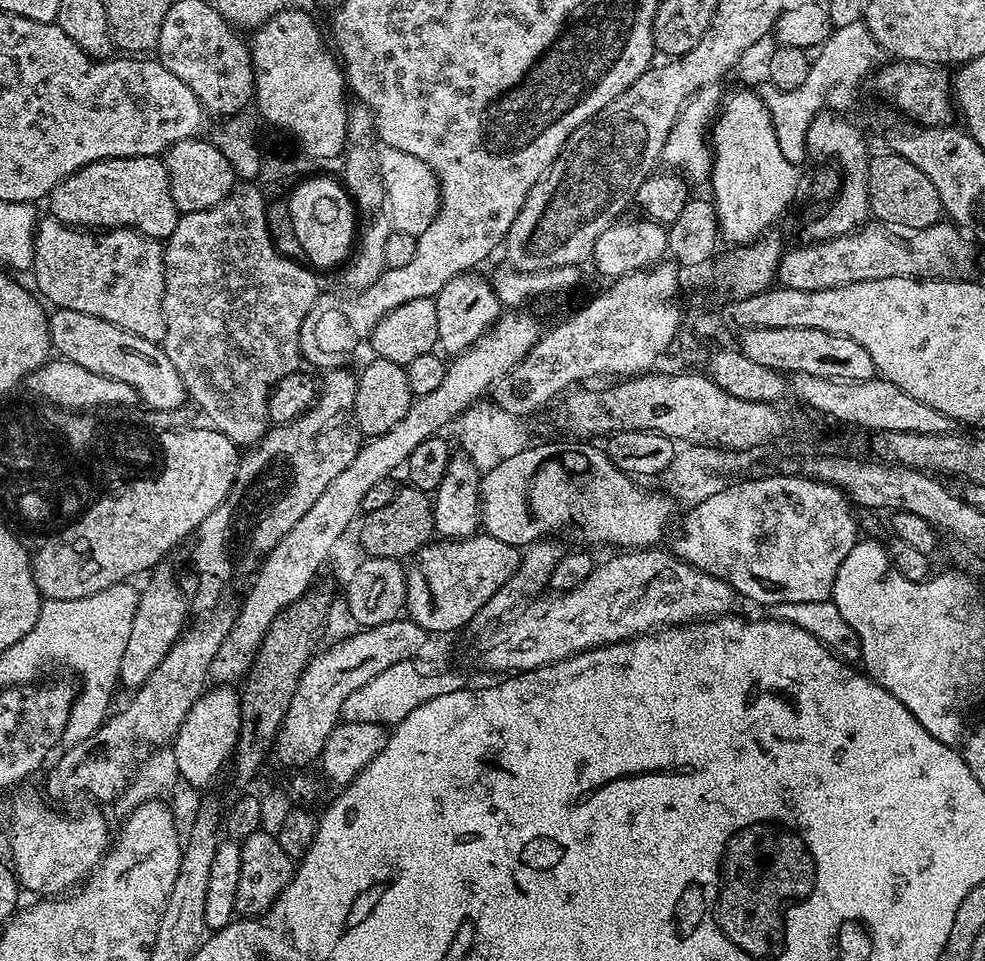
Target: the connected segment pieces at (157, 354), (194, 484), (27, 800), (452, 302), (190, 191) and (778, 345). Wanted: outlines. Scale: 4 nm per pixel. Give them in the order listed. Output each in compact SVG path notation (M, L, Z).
M65 308L55 309L49 315L48 333L52 339L52 348L59 359L78 362L78 366L92 371L93 374L126 382L126 386L133 388L147 407L157 408L159 412L175 413L176 408L186 404L182 378L178 370L174 370L174 362L166 358L160 344L138 338L138 334L130 334L130 330L114 326L114 322L94 318L94 314L82 314L78 310Z
M189 426L184 436L167 438L168 472L164 472L164 480L160 484L152 484L152 488L140 488L124 500L104 500L104 504L95 504L91 511L82 514L71 531L64 532L59 539L52 539L46 547L32 556L32 573L44 600L77 600L90 594L98 594L98 590L106 590L115 584L131 581L131 576L144 572L147 568L155 569L160 559L175 544L191 537L223 500L228 497L234 486L234 478L238 474L241 449L226 434L216 428Z
M19 792L12 800L12 833L8 836L12 847L11 867L25 893L37 892L35 895L40 898L63 897L100 867L110 847L110 824L104 820L99 807L88 808L77 816L63 816L48 808L52 806L41 793L40 797L36 792Z
M475 271L463 272L458 278L450 278L446 286L435 296L438 310L438 345L441 353L455 358L467 351L478 338L482 338L493 328L502 315L502 305L496 291L487 279L484 280Z
M193 138L174 142L163 153L162 159L170 178L170 194L181 214L210 210L221 204L231 194L232 189L237 187L236 171L226 160L222 150L212 144L211 139Z
M752 328L739 337L739 351L750 362L781 374L818 374L831 380L871 380L877 375L874 362L858 342L830 334L826 330L766 330Z

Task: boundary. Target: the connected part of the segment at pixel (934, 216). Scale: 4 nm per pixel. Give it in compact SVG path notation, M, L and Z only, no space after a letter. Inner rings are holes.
M895 154L873 155L868 162L868 193L872 216L881 225L895 226L900 230L923 230L941 223L944 207L934 182L906 158ZM897 224L897 225L896 225Z

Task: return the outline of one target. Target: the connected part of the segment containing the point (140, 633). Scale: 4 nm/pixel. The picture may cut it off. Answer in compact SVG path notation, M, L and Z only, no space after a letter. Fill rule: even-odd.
M157 571L152 581L140 592L138 610L134 610L134 626L130 626L130 639L126 642L126 650L120 659L119 683L129 690L141 688L158 670L158 662L166 658L166 654L175 646L185 631L184 618L188 614L188 600L180 589L180 584L168 572Z

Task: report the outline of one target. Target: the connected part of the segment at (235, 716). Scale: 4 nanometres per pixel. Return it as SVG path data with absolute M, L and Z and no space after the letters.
M232 686L212 687L196 699L194 706L190 706L190 714L186 714L175 740L170 745L177 758L179 779L201 790L207 789L207 784L214 783L216 775L223 768L225 771L240 737L239 691Z

